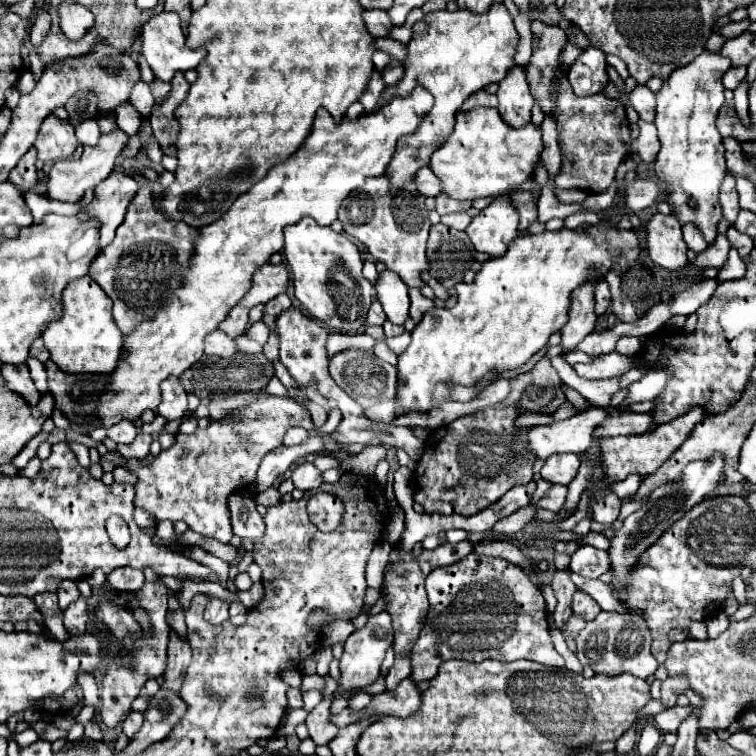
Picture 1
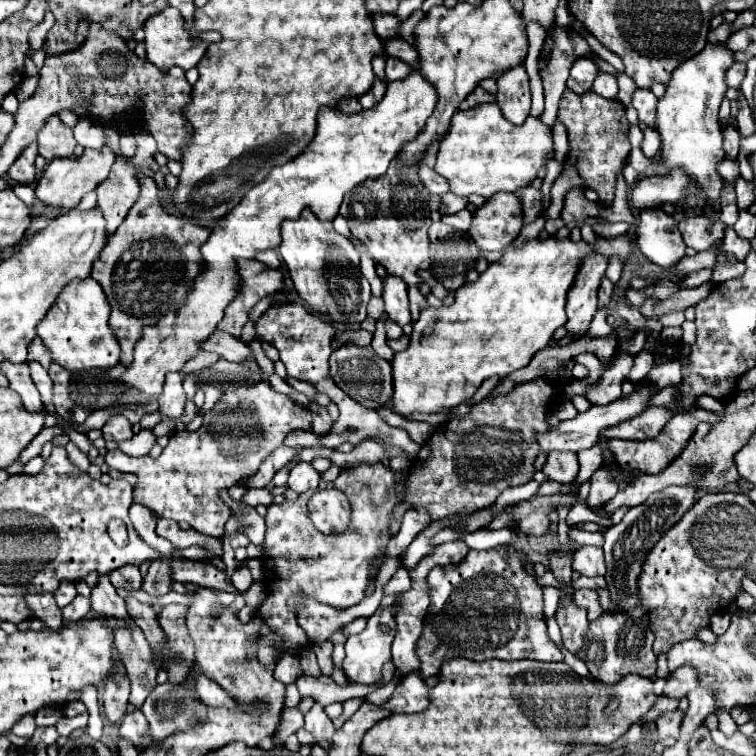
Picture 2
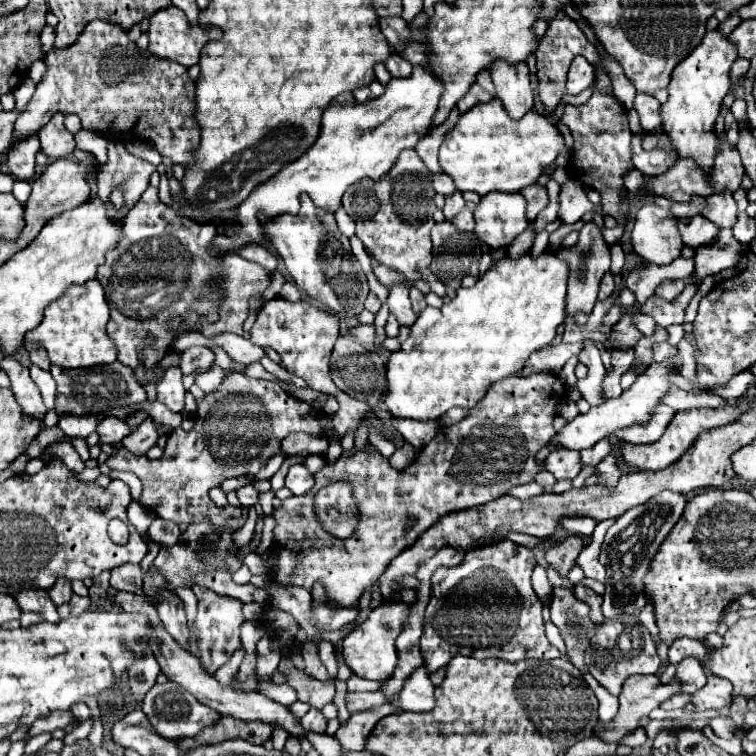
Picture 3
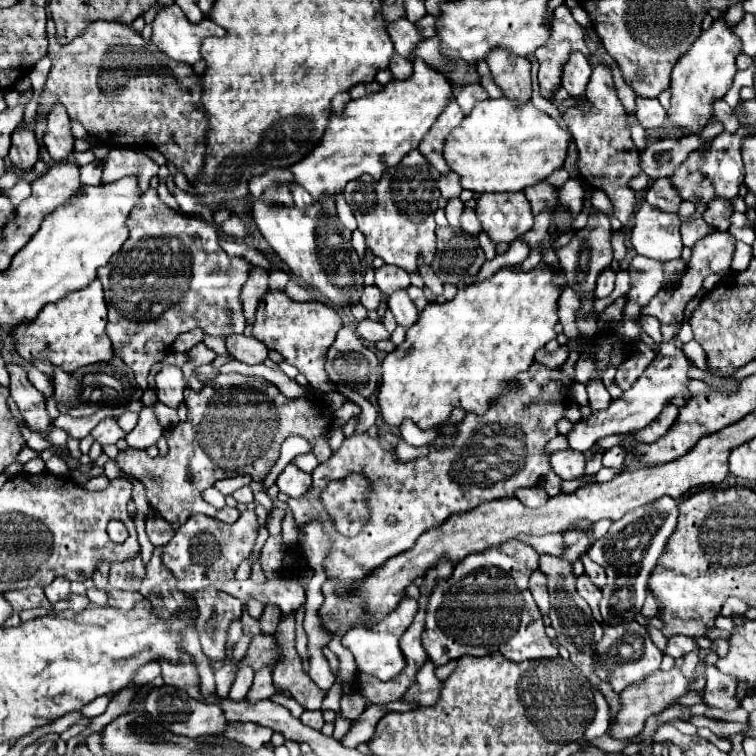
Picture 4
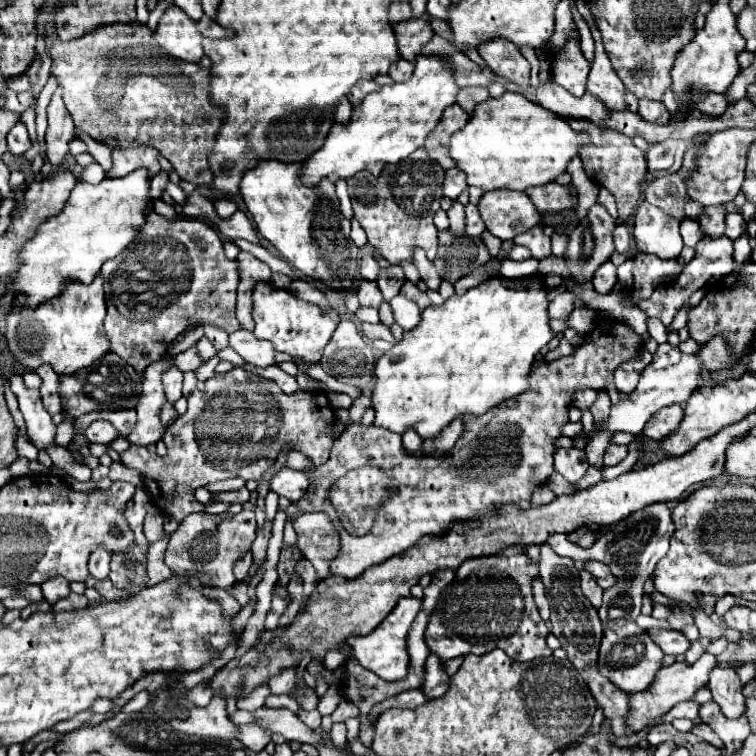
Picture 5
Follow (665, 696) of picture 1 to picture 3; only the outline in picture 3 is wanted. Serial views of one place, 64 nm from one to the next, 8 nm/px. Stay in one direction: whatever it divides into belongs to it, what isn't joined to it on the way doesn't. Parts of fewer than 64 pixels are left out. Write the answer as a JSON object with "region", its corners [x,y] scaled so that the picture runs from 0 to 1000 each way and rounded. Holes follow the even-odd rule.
{"region":[[[905,870],[894,884],[894,897],[902,902],[905,915],[923,915],[934,905],[934,892],[921,870]]]}

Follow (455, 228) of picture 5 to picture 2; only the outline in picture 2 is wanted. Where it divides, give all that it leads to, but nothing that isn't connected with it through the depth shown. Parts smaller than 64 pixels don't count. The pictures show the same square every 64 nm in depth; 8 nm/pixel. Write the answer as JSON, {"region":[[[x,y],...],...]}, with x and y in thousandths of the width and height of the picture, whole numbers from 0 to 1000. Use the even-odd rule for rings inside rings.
{"region":[[[598,254],[587,257],[585,259],[585,272],[582,272],[582,280],[585,283],[601,283],[601,280],[608,280],[611,275],[619,272],[619,262],[611,262],[611,259],[603,259]]]}

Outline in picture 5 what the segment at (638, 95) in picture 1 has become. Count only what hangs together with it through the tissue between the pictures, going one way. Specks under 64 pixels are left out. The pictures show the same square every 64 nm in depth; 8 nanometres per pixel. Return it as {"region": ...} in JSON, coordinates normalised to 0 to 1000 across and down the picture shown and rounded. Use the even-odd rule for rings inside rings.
{"region":[[[847,132],[844,135],[847,143],[844,143],[844,151],[857,159],[857,161],[865,161],[865,164],[884,164],[889,159],[889,151],[881,146],[881,140],[876,135],[868,135],[868,132]]]}

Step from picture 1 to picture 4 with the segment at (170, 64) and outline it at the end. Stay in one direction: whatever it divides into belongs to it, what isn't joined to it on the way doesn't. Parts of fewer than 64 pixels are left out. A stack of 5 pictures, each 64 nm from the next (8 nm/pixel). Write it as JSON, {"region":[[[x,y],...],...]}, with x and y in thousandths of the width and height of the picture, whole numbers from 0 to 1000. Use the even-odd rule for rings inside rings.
{"region":[[[233,5],[217,8],[206,19],[201,34],[201,58],[228,79],[246,82],[251,87],[265,79],[265,58],[270,50],[299,45],[294,36],[275,24],[254,32]]]}

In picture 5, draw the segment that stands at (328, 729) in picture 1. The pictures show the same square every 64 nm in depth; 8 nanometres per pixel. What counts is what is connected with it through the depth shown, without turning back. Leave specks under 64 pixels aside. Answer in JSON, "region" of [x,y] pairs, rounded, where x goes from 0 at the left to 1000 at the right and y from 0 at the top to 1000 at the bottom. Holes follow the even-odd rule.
{"region":[[[397,939],[394,942],[394,950],[402,955],[402,958],[407,958],[413,966],[421,966],[423,963],[423,942],[421,939],[413,939],[413,942],[407,942],[407,939]]]}

